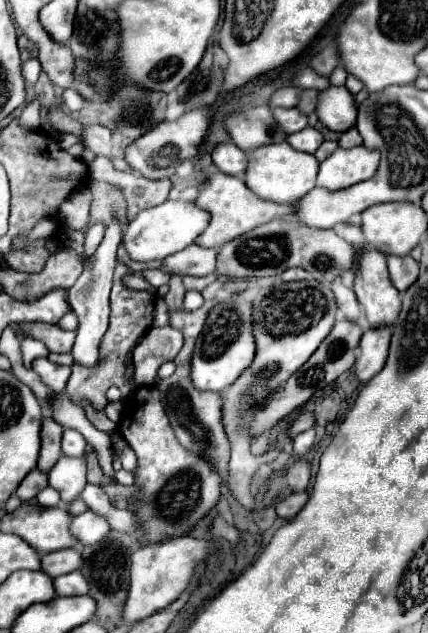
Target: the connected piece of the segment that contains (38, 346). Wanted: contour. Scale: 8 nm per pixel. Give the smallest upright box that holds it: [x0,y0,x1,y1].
[21,337,49,369]

